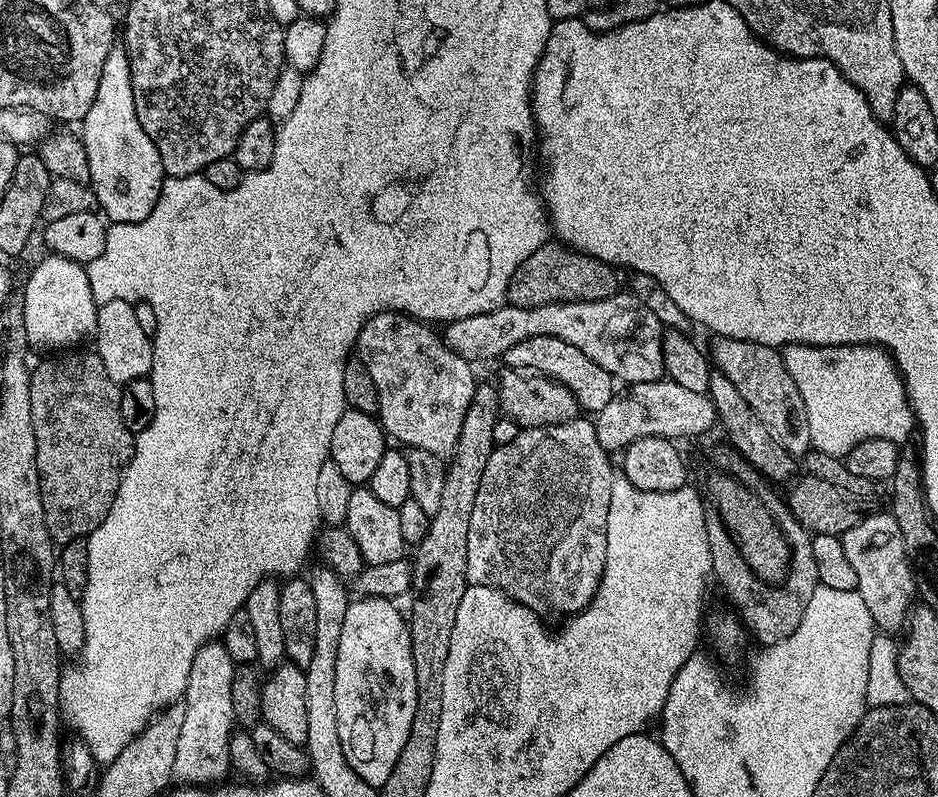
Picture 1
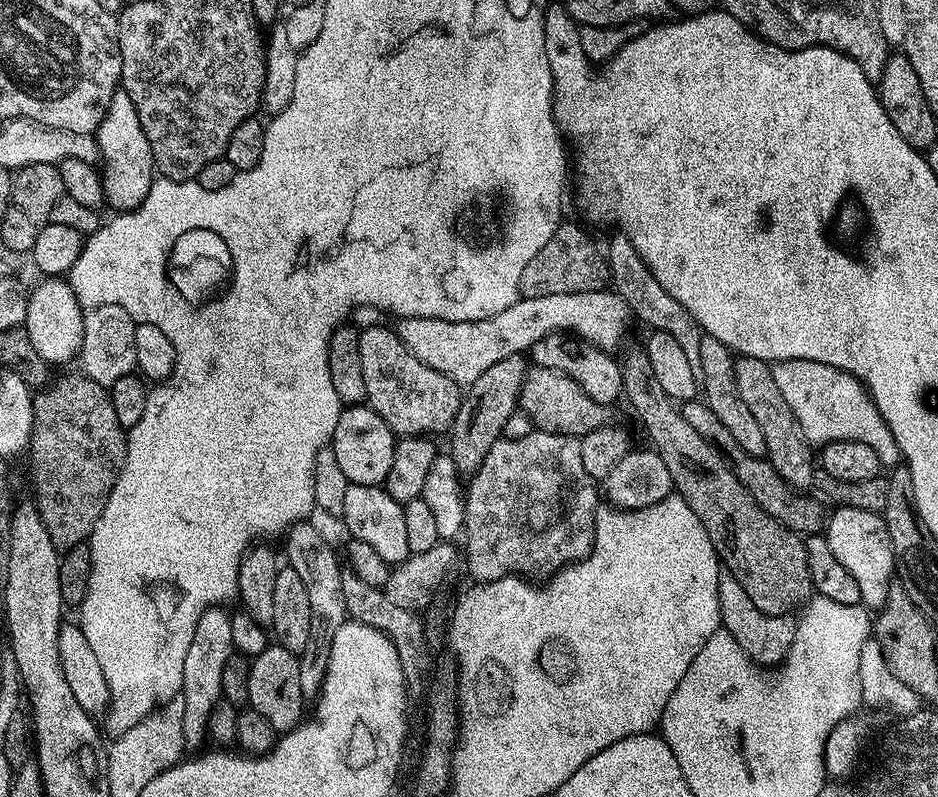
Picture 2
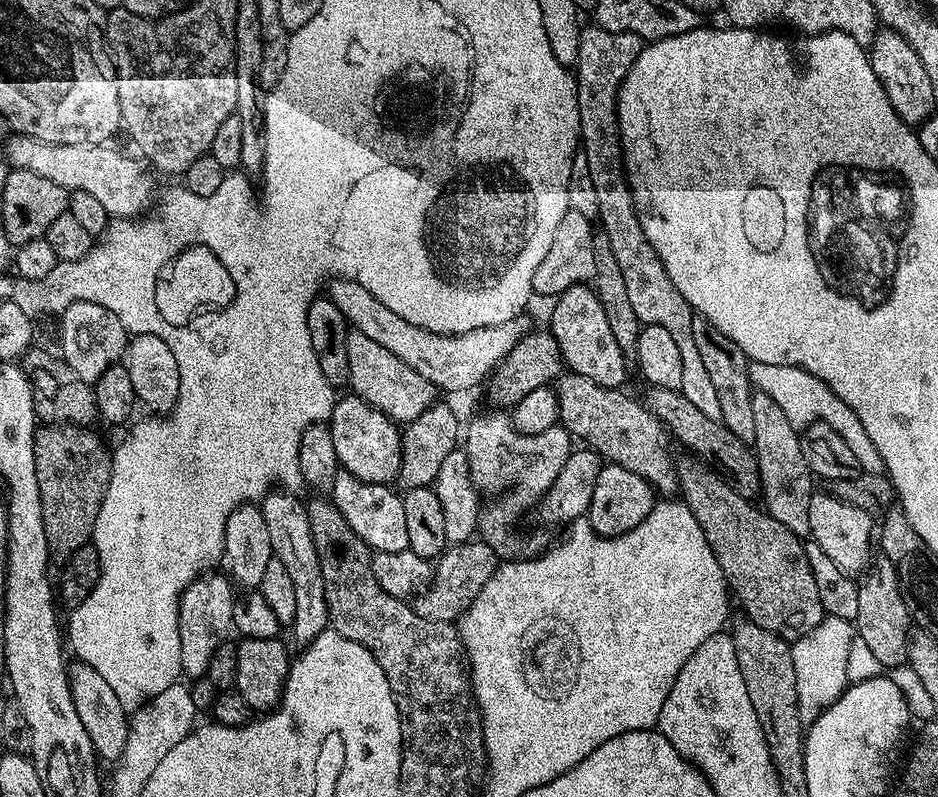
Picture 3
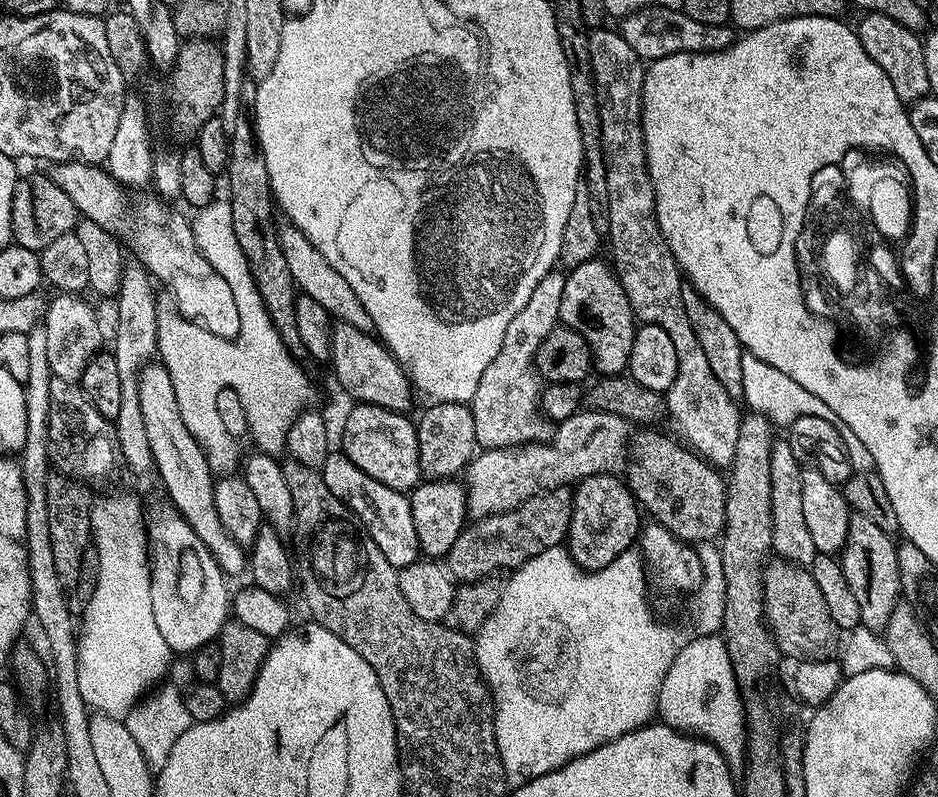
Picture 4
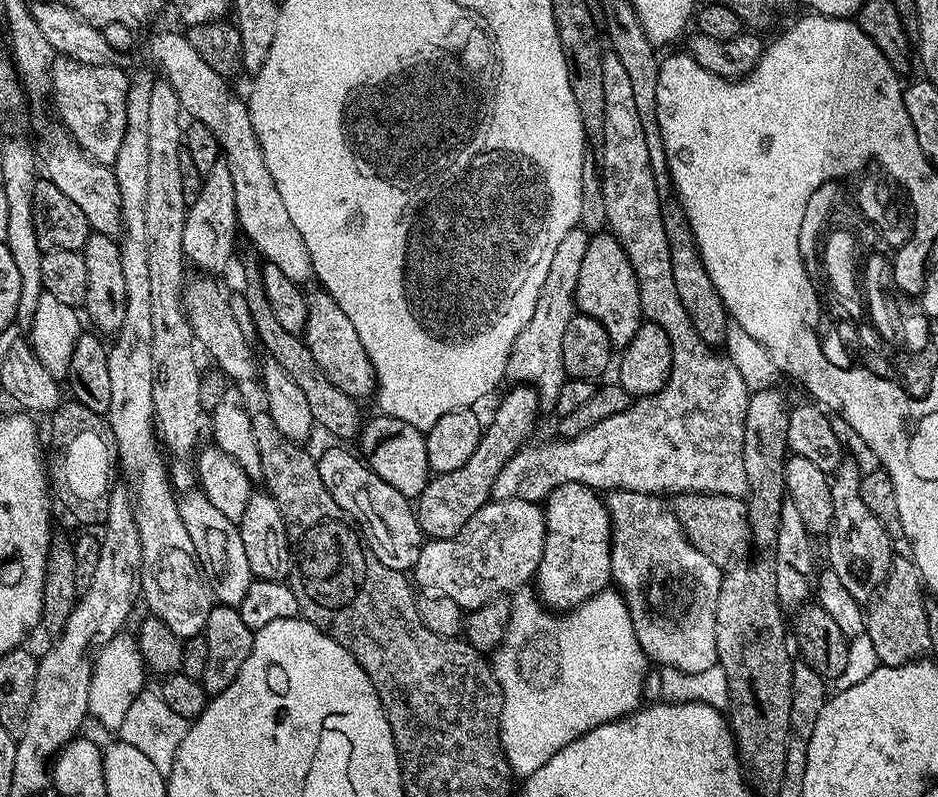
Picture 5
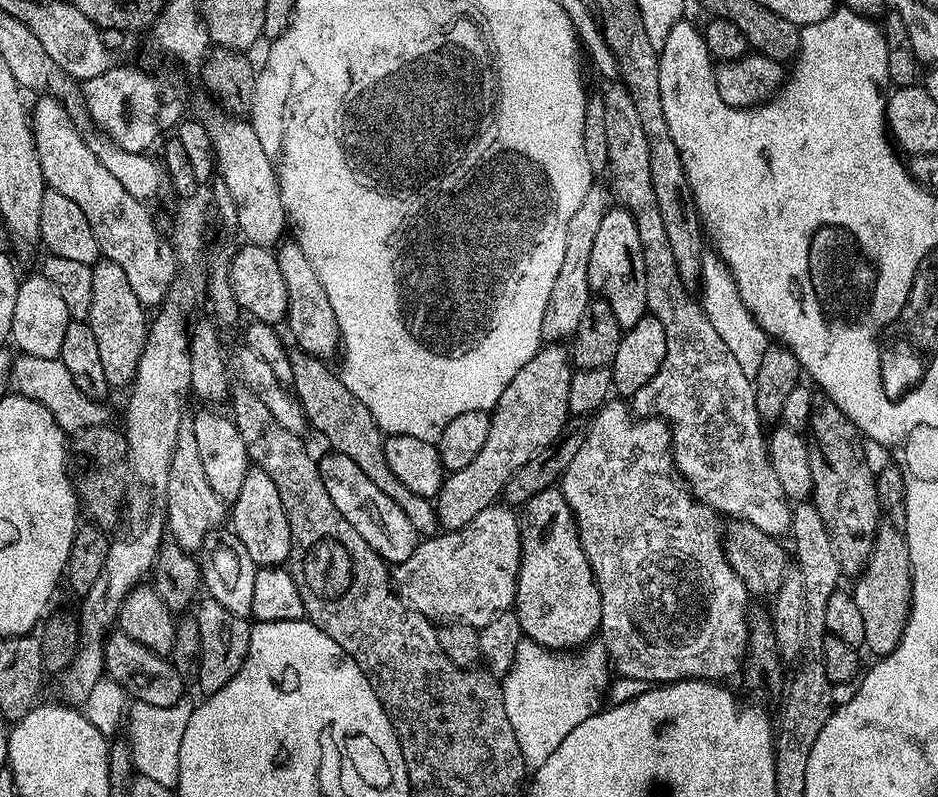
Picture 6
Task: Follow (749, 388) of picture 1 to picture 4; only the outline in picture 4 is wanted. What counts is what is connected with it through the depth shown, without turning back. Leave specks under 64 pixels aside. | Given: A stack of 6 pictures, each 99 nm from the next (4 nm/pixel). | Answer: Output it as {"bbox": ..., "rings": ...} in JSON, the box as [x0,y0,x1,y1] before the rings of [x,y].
{"bbox":[770,439,818,566],"rings":[[[773,439],[770,450],[770,518],[772,519],[772,551],[781,561],[793,566],[810,566],[818,555],[814,538],[806,527],[802,511],[802,465],[788,445],[787,439]]]}

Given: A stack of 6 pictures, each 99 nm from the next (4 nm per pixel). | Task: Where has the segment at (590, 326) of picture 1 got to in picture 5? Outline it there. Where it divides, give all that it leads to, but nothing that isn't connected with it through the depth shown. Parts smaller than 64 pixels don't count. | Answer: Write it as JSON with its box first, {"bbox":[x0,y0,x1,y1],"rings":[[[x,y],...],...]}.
{"bbox":[148,32,314,285],"rings":[[[160,32],[157,36],[152,36],[148,40],[148,56],[164,71],[163,79],[172,87],[177,95],[181,109],[185,113],[189,112],[192,120],[201,120],[218,138],[221,146],[222,159],[230,168],[230,175],[234,182],[234,201],[237,202],[237,223],[239,229],[252,240],[253,244],[267,257],[268,264],[278,266],[286,278],[290,278],[295,284],[307,285],[307,280],[314,276],[311,254],[307,245],[304,244],[302,234],[298,226],[294,226],[294,218],[286,210],[286,202],[282,202],[282,194],[278,194],[278,186],[266,166],[264,157],[264,145],[261,144],[258,134],[254,130],[254,122],[248,113],[248,105],[243,99],[230,96],[224,84],[225,79],[214,71],[190,46],[187,35],[176,32]]]}

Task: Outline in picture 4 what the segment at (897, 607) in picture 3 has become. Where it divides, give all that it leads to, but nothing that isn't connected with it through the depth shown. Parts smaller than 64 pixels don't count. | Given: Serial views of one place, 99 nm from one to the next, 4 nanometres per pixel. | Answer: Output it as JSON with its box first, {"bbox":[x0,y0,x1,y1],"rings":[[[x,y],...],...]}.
{"bbox":[838,515,902,634],"rings":[[[853,515],[848,527],[848,541],[838,556],[846,582],[850,582],[850,590],[854,590],[854,598],[858,601],[861,625],[879,634],[883,633],[894,606],[902,596],[896,557],[898,544],[892,539],[875,522],[870,522],[870,518]]]}

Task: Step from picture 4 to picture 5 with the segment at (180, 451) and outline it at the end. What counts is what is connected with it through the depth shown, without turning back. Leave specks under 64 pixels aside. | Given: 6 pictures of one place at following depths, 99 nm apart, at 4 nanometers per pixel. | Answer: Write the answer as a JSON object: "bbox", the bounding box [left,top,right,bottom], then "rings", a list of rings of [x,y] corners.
{"bbox":[170,462,253,606],"rings":[[[176,462],[170,468],[173,489],[188,488],[179,493],[176,505],[178,514],[182,514],[182,522],[186,525],[186,534],[190,534],[192,551],[200,562],[201,569],[212,585],[212,595],[221,605],[239,606],[246,590],[252,585],[253,575],[246,562],[246,550],[242,547],[242,534],[237,521],[226,518],[214,502],[206,496],[198,484],[198,476],[188,462]]]}

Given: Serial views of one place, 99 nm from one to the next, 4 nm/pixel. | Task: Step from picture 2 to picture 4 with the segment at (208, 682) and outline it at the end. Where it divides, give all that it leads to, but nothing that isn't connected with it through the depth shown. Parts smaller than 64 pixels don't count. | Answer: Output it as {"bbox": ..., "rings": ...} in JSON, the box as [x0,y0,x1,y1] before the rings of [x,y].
{"bbox":[146,504,230,654],"rings":[[[156,504],[146,512],[146,531],[150,549],[152,570],[152,617],[158,622],[162,638],[166,638],[168,651],[172,654],[195,654],[203,644],[211,644],[219,637],[222,626],[230,618],[230,588],[224,572],[216,565],[212,552],[206,550],[202,538],[185,522],[171,505]]]}

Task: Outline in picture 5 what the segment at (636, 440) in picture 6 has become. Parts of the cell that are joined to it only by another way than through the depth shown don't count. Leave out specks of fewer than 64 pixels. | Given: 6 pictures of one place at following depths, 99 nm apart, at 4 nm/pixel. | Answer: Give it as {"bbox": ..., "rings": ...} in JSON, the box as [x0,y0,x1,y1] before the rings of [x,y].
{"bbox":[607,490,722,672],"rings":[[[623,490],[607,497],[613,527],[612,580],[628,605],[649,661],[687,672],[706,670],[717,663],[716,607],[722,569],[688,541],[675,511],[660,500],[656,494]]]}

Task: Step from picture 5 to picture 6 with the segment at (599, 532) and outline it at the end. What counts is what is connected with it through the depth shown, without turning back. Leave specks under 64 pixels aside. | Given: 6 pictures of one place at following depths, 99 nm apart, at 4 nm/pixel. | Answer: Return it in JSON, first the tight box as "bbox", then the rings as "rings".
{"bbox":[514,486,602,650],"rings":[[[553,486],[534,494],[522,505],[520,569],[514,611],[520,631],[535,644],[553,650],[576,650],[597,635],[602,598],[563,491]]]}

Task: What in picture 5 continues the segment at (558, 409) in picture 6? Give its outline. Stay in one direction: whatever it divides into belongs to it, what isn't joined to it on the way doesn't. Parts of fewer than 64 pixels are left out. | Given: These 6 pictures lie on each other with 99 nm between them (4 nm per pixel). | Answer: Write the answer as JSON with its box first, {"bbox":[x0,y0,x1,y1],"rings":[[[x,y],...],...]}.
{"bbox":[414,386,542,541],"rings":[[[512,386],[508,393],[500,400],[500,405],[496,408],[496,413],[492,416],[492,421],[487,421],[483,429],[478,450],[470,454],[466,466],[458,466],[458,470],[450,470],[433,475],[429,479],[426,490],[415,497],[414,511],[416,521],[421,533],[429,541],[444,540],[454,538],[462,526],[483,504],[489,503],[493,499],[492,487],[494,478],[498,478],[498,470],[511,456],[525,447],[529,443],[532,431],[536,428],[536,415],[540,412],[542,401],[535,388],[531,386]]]}

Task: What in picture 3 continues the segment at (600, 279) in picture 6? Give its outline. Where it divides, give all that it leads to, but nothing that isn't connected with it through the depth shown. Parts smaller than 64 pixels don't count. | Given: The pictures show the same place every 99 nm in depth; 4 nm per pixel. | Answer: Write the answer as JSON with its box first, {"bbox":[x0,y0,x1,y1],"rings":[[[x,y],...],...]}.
{"bbox":[550,284,630,389],"rings":[[[575,284],[555,297],[553,304],[556,305],[552,308],[550,331],[558,342],[567,371],[590,378],[590,382],[598,382],[598,386],[623,389],[630,362],[625,359],[622,346],[618,346],[618,338],[614,338],[610,322],[606,322],[606,310],[602,310],[596,289],[588,284]]]}

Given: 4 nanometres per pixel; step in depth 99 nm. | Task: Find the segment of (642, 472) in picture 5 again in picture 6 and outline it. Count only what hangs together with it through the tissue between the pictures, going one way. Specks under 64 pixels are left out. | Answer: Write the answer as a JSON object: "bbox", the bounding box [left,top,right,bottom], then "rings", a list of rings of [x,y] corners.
{"bbox":[602,83,793,537],"rings":[[[612,83],[616,84],[610,85],[608,89],[603,89],[602,92],[606,112],[606,135],[609,138],[607,171],[610,173],[610,177],[612,176],[610,192],[615,199],[616,196],[620,199],[617,200],[619,207],[630,210],[630,214],[638,226],[638,238],[642,238],[642,258],[646,262],[646,302],[648,303],[648,311],[654,318],[658,318],[658,322],[662,322],[662,327],[666,330],[666,358],[662,358],[662,366],[658,366],[658,374],[654,374],[654,378],[650,378],[650,382],[646,382],[646,386],[642,386],[642,390],[638,390],[631,396],[630,407],[637,417],[659,416],[660,419],[668,422],[668,426],[672,430],[672,458],[676,461],[676,471],[682,477],[688,491],[697,500],[702,501],[706,506],[710,506],[717,514],[723,514],[725,517],[728,515],[728,518],[735,520],[745,520],[750,522],[750,526],[758,526],[758,530],[762,530],[768,536],[783,537],[783,532],[785,535],[792,527],[793,505],[788,497],[784,495],[782,486],[778,482],[778,474],[774,474],[774,466],[768,457],[766,428],[758,414],[753,377],[742,374],[742,366],[738,366],[734,354],[730,354],[730,350],[727,348],[726,342],[722,342],[718,330],[714,330],[714,326],[710,326],[710,318],[706,318],[701,303],[692,298],[693,293],[684,285],[682,278],[678,274],[678,262],[674,262],[674,253],[670,250],[670,237],[666,235],[666,226],[662,223],[662,210],[658,210],[658,194],[654,194],[654,182],[650,179],[650,146],[646,146],[646,134],[643,132],[638,119],[638,109],[634,107],[634,98],[630,98],[630,94],[624,88],[623,83]]]}

